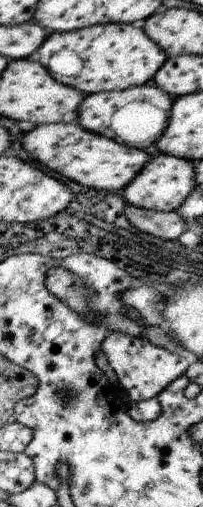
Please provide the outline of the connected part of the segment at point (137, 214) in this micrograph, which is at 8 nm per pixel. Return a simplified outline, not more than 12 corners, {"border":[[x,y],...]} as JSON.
{"border":[[131,204],[125,217],[139,231],[175,241],[186,231],[176,211]]}

